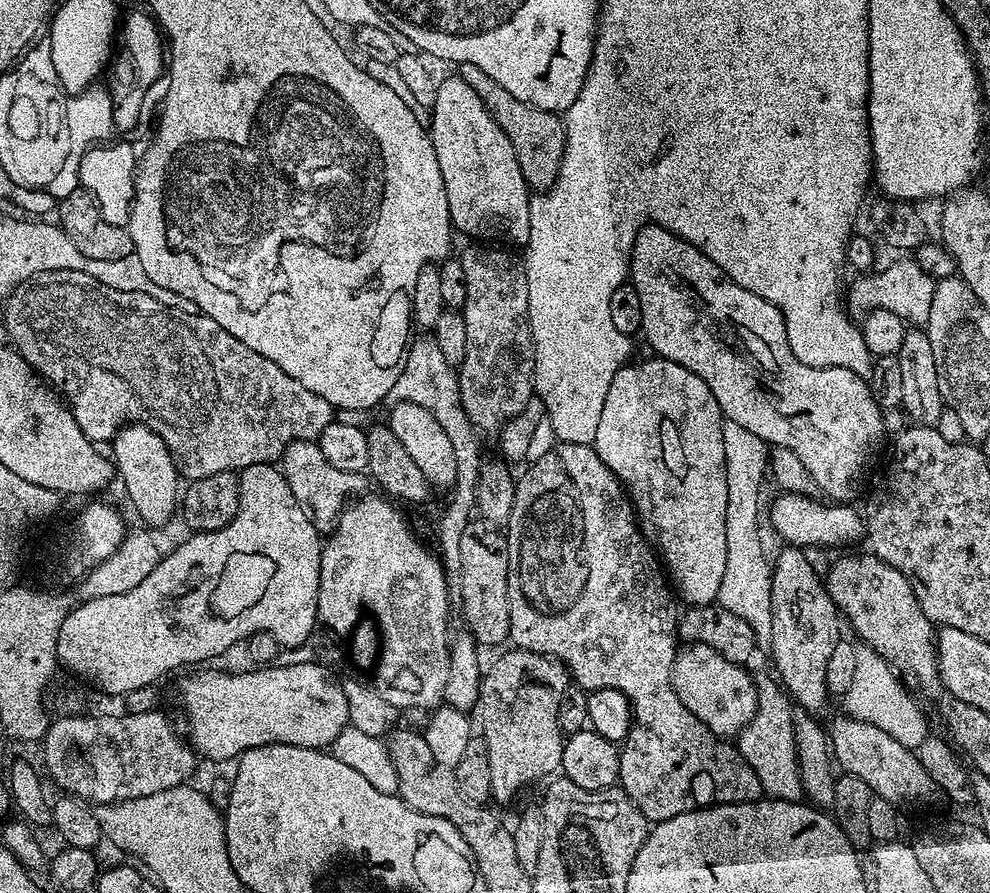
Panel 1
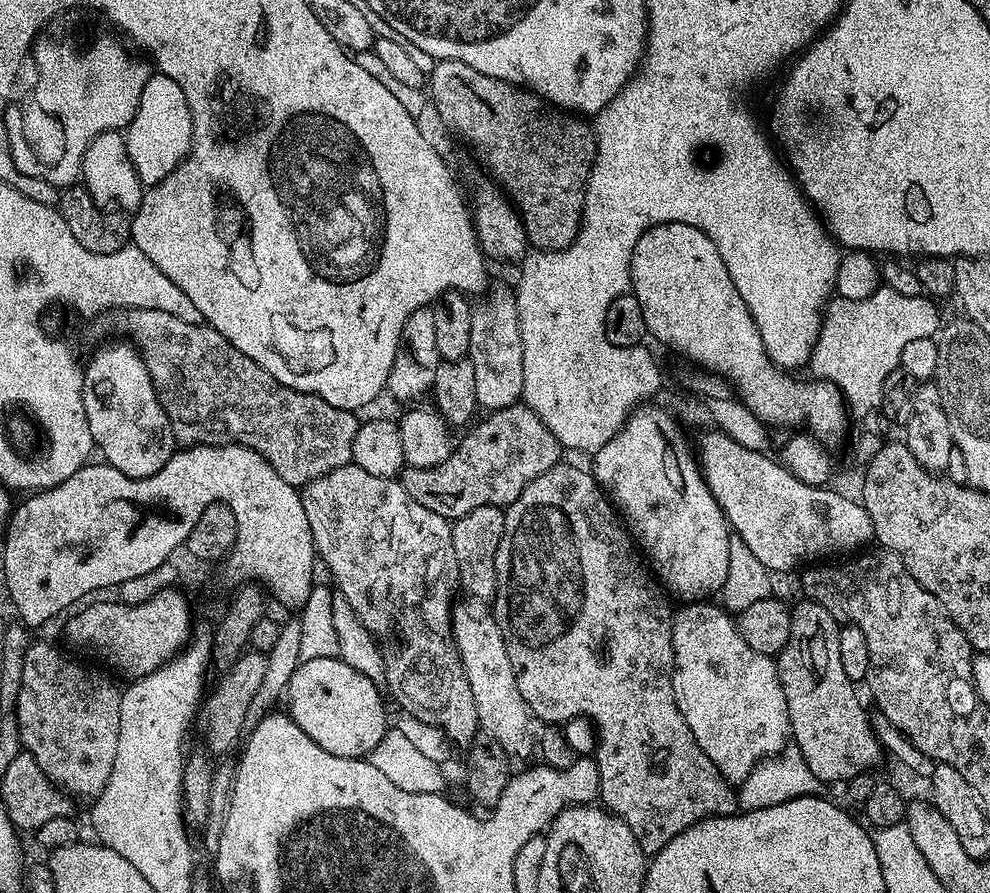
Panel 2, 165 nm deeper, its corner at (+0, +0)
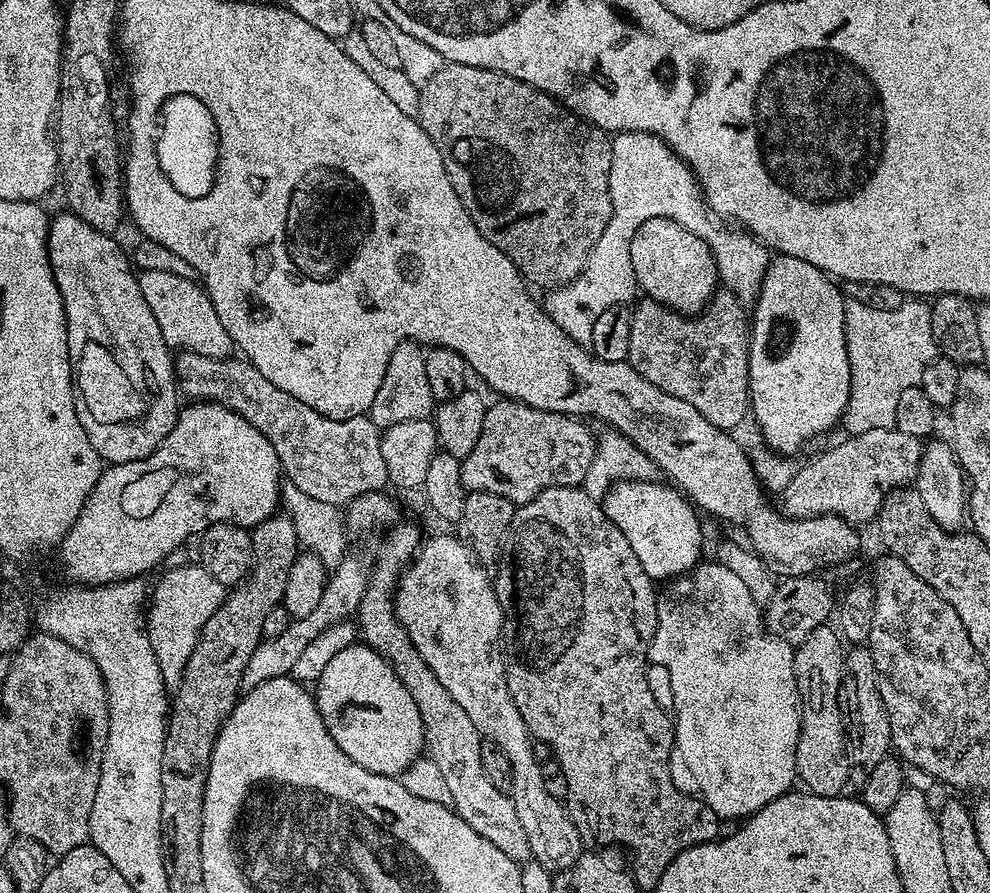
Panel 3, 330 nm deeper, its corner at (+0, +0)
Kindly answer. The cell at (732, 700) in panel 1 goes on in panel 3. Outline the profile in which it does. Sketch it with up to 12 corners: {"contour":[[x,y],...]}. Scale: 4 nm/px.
{"contour":[[726,566],[665,583],[647,659],[721,821],[797,783],[794,648]]}

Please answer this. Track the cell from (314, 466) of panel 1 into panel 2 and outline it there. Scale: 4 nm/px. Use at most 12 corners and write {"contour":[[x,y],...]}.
{"contour":[[353,463],[304,485],[387,695],[471,745],[452,524]]}

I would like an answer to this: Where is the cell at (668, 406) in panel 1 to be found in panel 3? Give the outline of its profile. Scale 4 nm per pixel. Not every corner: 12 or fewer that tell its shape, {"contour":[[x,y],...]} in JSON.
{"contour":[[619,481],[602,497],[642,570],[671,582],[701,563],[688,497]]}

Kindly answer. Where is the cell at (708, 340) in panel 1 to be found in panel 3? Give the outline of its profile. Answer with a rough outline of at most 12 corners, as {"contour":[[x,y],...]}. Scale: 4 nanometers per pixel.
{"contour":[[652,216],[630,242],[647,299],[689,318],[718,291],[708,241]]}

